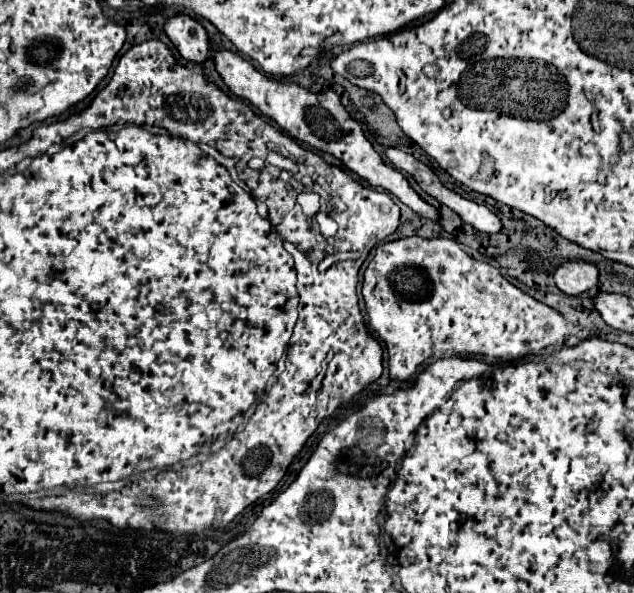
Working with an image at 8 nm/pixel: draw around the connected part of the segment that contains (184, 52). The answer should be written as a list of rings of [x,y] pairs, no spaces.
[[[175,16],[173,20],[169,20],[165,24],[165,34],[187,62],[203,64],[211,54],[205,28],[189,16]]]

